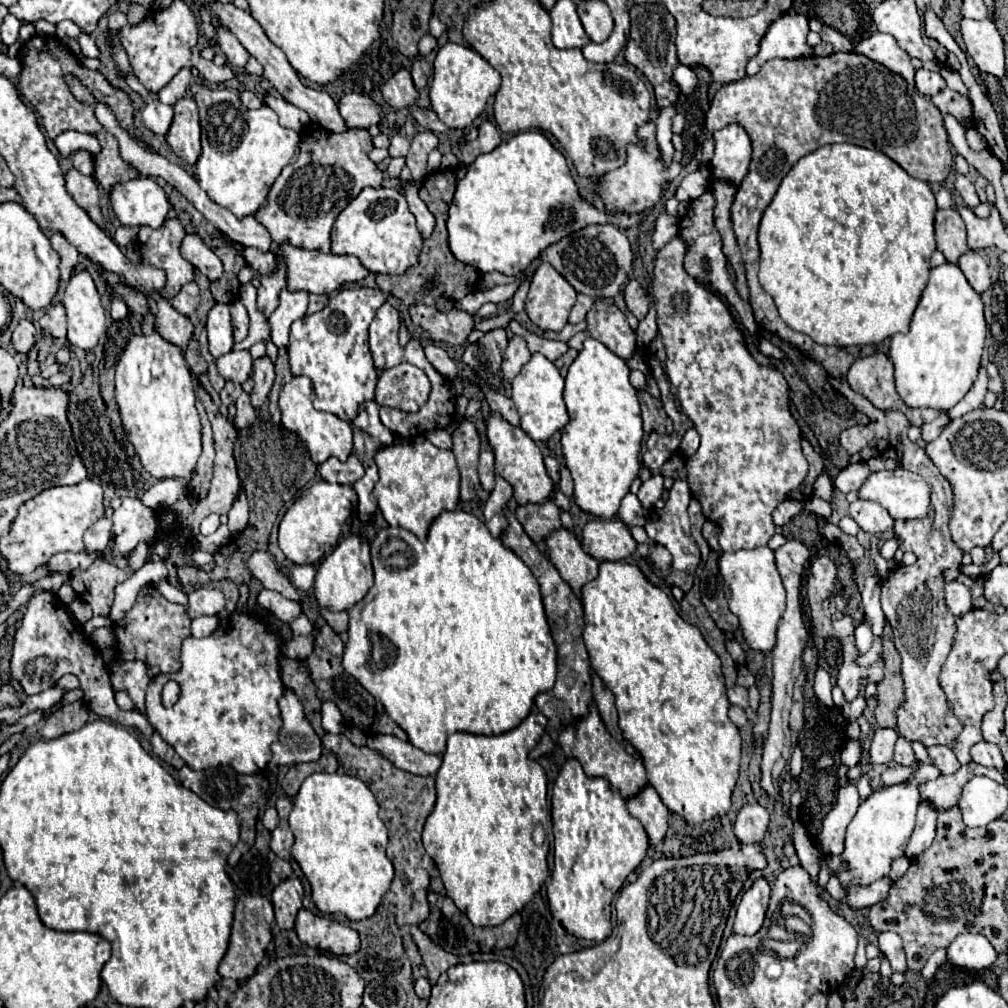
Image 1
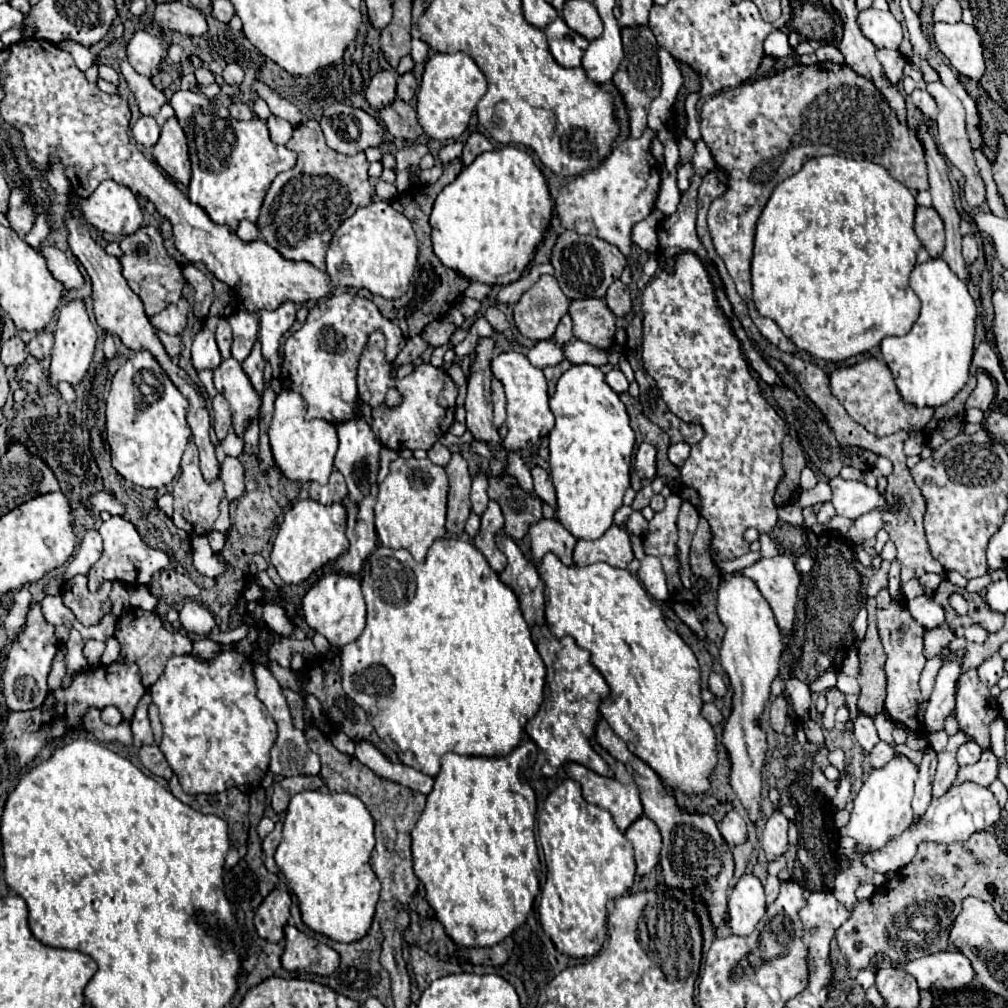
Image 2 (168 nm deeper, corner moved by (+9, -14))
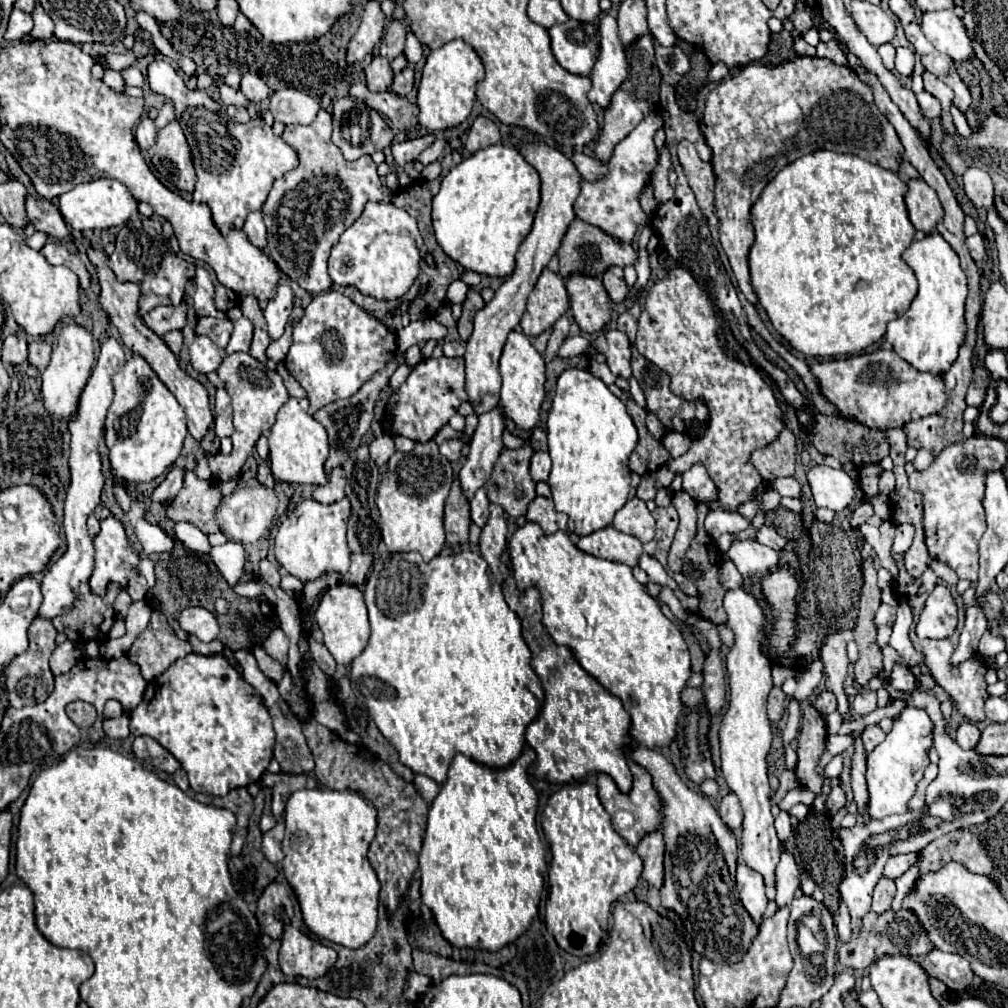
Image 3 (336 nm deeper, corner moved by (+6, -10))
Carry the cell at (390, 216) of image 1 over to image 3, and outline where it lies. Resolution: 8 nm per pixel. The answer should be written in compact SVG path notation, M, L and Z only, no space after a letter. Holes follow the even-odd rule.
M367 202L363 214L349 226L331 248L329 276L337 286L355 286L379 300L401 298L419 274L419 248L423 238L417 220L409 212L385 202Z

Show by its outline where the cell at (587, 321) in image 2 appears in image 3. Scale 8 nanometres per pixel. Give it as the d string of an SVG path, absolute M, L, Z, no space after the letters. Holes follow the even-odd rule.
M569 276L565 280L565 288L569 292L571 310L581 332L585 334L601 332L613 320L611 300L601 280Z

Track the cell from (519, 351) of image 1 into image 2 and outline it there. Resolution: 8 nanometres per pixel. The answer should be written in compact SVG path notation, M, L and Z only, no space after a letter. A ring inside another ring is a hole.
M498 380L492 382L492 402L494 402L494 428L500 428L506 422L506 396Z

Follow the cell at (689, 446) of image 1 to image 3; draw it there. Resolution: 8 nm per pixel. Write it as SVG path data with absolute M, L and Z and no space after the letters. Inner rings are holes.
M667 432L665 440L663 440L665 450L671 454L671 458L679 458L681 454L685 454L691 446L691 438L679 432Z

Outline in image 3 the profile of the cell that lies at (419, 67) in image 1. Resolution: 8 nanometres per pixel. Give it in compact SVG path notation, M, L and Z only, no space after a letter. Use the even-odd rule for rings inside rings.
M407 66L403 72L399 72L399 74L393 78L391 92L399 94L399 96L407 96L411 90L413 90L413 68Z

